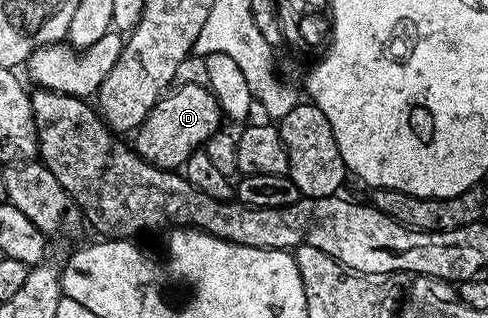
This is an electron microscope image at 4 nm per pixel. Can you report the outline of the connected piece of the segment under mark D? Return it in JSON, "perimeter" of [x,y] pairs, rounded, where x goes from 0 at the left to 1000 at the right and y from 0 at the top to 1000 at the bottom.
{"perimeter":[[[424,270],[363,274],[342,289],[311,336],[299,384],[273,434],[273,465],[285,494],[322,519],[326,531],[371,535],[385,497],[408,478],[426,434],[449,415],[447,355],[451,368],[447,311]]]}

